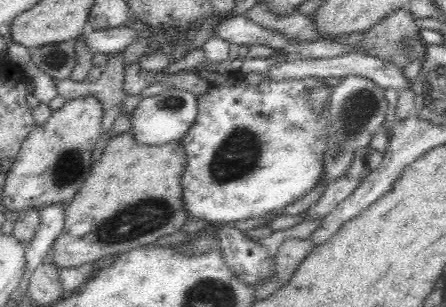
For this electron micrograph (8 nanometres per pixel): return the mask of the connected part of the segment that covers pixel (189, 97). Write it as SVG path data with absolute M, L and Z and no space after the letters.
M168 87L158 95L145 97L139 102L133 110L131 128L128 132L132 132L134 140L140 144L155 146L168 143L170 140L181 141L188 129L191 128L197 111L196 94Z

